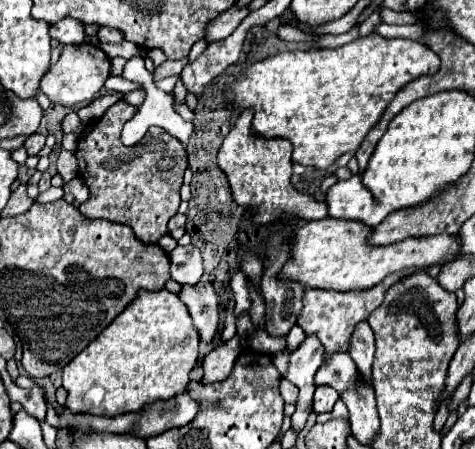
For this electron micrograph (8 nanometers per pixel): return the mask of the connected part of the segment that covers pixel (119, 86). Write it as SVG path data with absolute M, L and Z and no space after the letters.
M109 76L107 82L105 82L105 88L113 90L113 92L131 92L131 90L141 90L143 84L129 82L129 80L121 78L121 76Z

